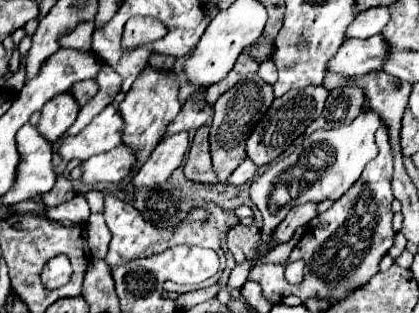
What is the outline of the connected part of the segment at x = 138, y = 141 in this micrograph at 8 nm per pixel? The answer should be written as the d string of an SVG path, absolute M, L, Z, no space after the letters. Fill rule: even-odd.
M151 66L147 70L141 72L141 76L137 78L137 82L133 84L133 88L127 92L125 100L119 104L119 114L125 122L125 128L123 128L123 144L129 146L135 154L137 154L137 164L133 166L133 170L129 172L127 178L123 178L119 184L117 184L117 190L125 190L125 186L133 180L133 176L139 172L139 168L147 162L147 158L151 156L151 152L155 150L155 146L163 140L169 124L175 120L175 116L179 114L181 110L181 104L177 100L177 92L179 92L179 86L177 86L177 74L171 72L157 72L153 70Z

